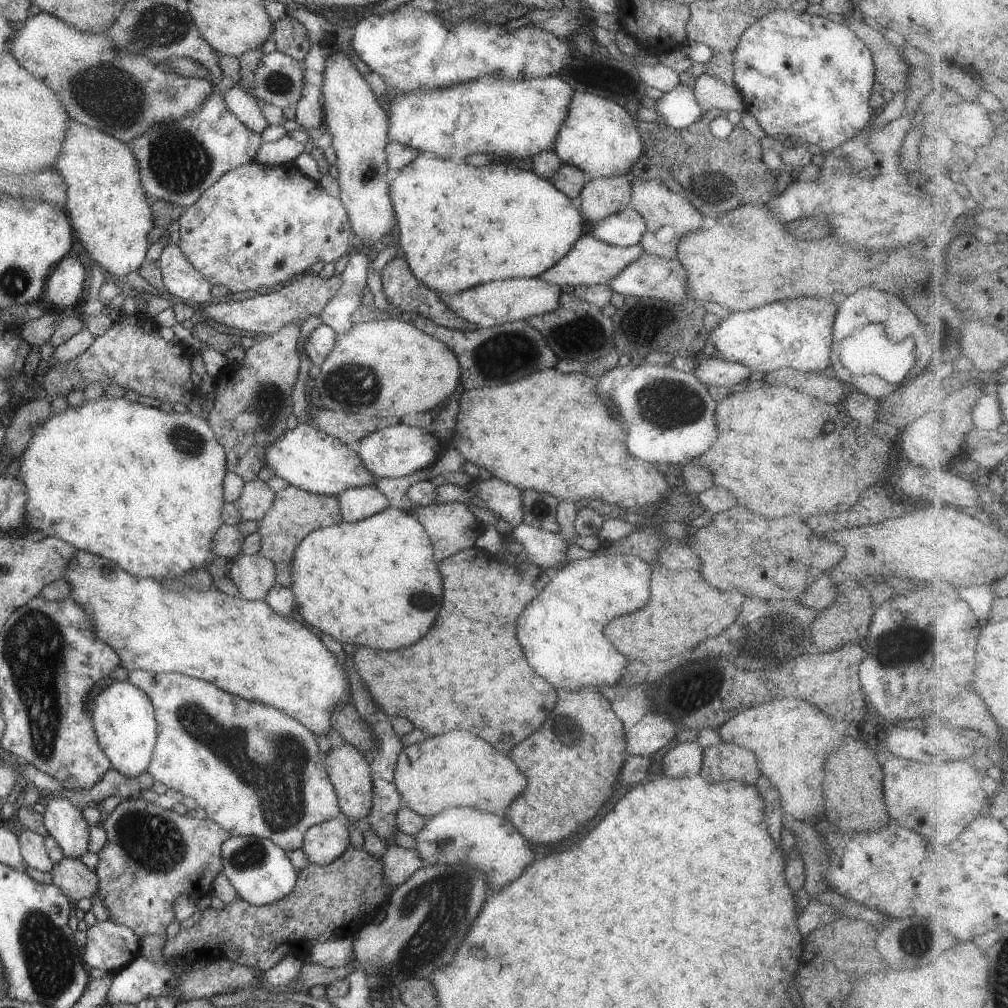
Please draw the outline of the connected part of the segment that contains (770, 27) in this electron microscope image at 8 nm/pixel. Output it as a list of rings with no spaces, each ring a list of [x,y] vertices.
[[[785,11],[769,12],[765,14],[763,18],[759,18],[759,20],[753,22],[753,24],[741,34],[737,48],[735,48],[735,52],[733,52],[732,68],[732,83],[737,90],[739,90],[741,98],[743,98],[744,110],[755,118],[757,124],[761,126],[763,132],[765,132],[766,140],[777,138],[784,141],[796,136],[808,145],[817,145],[821,151],[831,151],[843,144],[843,142],[851,140],[853,136],[857,136],[870,122],[869,116],[871,116],[871,108],[869,108],[869,98],[873,92],[872,87],[874,84],[874,68],[871,54],[865,47],[865,44],[863,44],[851,30],[845,28],[844,24],[835,24],[835,22],[823,18],[823,16],[807,14],[806,11],[798,13]]]

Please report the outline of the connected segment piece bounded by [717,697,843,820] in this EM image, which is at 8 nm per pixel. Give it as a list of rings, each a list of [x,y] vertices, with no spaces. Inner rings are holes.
[[[781,697],[741,710],[723,722],[717,732],[720,741],[745,748],[756,757],[760,775],[773,786],[782,802],[783,813],[791,812],[791,816],[800,820],[823,808],[823,762],[843,738],[843,735],[835,736],[831,724],[815,706],[795,697]]]

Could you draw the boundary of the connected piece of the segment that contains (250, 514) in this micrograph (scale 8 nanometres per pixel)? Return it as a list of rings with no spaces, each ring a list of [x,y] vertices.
[[[258,479],[244,482],[239,498],[233,502],[239,512],[239,522],[260,520],[273,502],[274,492]]]

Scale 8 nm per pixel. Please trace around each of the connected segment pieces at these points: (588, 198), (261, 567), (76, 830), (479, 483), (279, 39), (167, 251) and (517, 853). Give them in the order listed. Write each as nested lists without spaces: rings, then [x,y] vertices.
[[[622,175],[587,179],[575,204],[585,223],[591,224],[624,210],[629,202],[630,176]]]
[[[238,555],[228,562],[227,574],[237,587],[241,599],[263,601],[274,586],[273,564],[258,555]]]
[[[43,794],[41,799],[46,809],[43,812],[43,827],[60,847],[62,856],[77,858],[87,851],[88,826],[77,808],[65,798]]]
[[[494,477],[487,480],[475,480],[476,485],[470,492],[485,503],[485,509],[494,512],[496,517],[502,518],[511,527],[522,523],[523,510],[521,510],[519,488]]]
[[[289,16],[279,18],[273,23],[273,31],[270,33],[275,51],[289,56],[292,60],[301,62],[306,55],[311,55],[313,45],[307,40],[307,34],[303,24]]]
[[[164,242],[156,263],[168,297],[189,303],[195,308],[211,300],[211,286],[195,268],[191,268],[175,244]]]
[[[472,807],[445,808],[426,819],[423,828],[415,834],[415,850],[424,865],[453,865],[466,862],[475,870],[483,872],[490,883],[491,891],[515,880],[534,860],[534,853],[519,832],[505,820],[502,814],[489,813]]]

